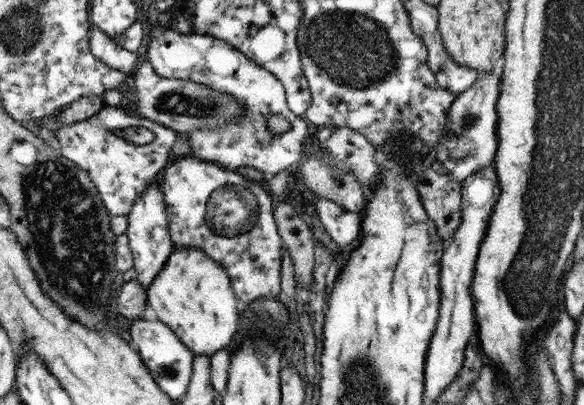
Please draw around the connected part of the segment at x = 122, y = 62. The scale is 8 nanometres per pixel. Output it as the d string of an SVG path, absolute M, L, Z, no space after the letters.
M97 28L91 29L90 47L99 60L107 66L113 67L115 70L124 72L124 74L132 75L136 71L138 62L140 61L136 53L124 50L123 47L116 44L115 38L106 35Z

